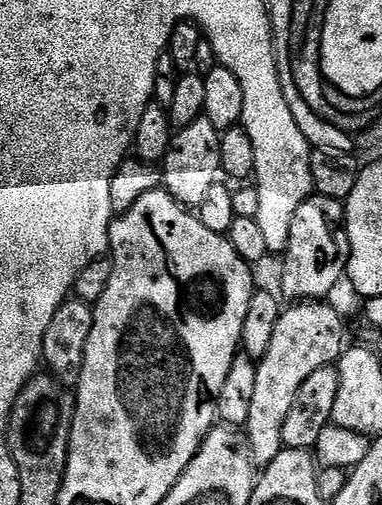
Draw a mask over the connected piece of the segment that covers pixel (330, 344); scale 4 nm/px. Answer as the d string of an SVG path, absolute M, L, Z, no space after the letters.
M302 300L297 304L287 305L276 324L276 332L272 332L272 344L268 344L268 352L258 362L256 392L252 395L252 408L248 411L244 433L250 442L250 454L259 467L265 468L269 462L276 460L276 456L280 456L284 448L284 420L288 420L288 412L292 412L292 404L296 401L296 392L300 392L300 384L304 384L304 380L308 380L308 376L312 376L316 368L337 363L344 353L347 345L346 326L330 304L326 300Z

